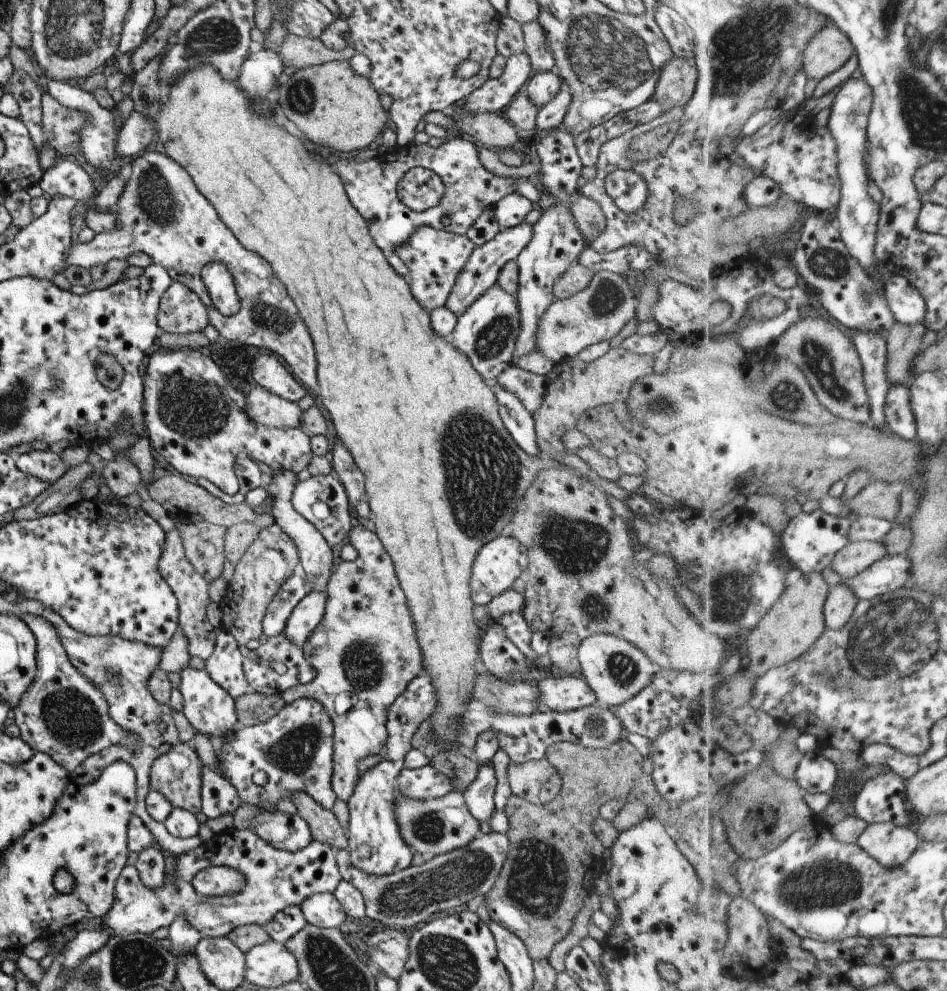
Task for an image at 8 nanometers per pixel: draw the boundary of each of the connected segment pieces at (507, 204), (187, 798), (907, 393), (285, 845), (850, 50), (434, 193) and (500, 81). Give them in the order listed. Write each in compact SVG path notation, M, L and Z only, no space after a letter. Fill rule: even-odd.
M517 192L504 196L493 207L494 218L501 229L516 227L524 223L524 218L535 208L530 200Z
M176 744L166 754L158 756L152 762L150 788L154 788L156 792L162 794L173 808L185 809L191 814L197 815L201 812L202 778L200 772L202 772L202 764L201 758L192 748L192 744Z
M894 383L887 399L885 414L891 431L910 441L919 439L919 425L912 403L913 392L908 385Z
M261 810L250 819L248 829L276 849L298 852L306 848L313 837L308 824L297 814Z
M830 22L808 44L804 67L808 78L817 82L848 64L855 56L855 42L838 25Z
M414 167L400 180L397 194L410 210L425 212L440 202L444 184L432 170Z
M525 53L516 54L507 60L502 76L489 79L479 90L470 94L462 110L476 114L497 114L512 103L513 98L529 81L531 62Z

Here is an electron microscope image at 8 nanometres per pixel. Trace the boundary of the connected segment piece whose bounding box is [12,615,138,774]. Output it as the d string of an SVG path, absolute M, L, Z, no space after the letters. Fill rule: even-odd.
M26 615L21 620L32 630L38 642L38 670L34 682L20 698L20 704L13 708L16 717L12 723L20 730L19 738L35 752L48 754L71 774L88 756L110 746L138 746L138 738L124 732L108 716L108 702L102 690L72 666L60 644L56 626L40 616Z

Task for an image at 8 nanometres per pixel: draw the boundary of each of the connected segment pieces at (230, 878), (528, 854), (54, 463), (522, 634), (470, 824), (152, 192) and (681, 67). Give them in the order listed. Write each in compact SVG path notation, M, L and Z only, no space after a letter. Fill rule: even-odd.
M220 865L200 870L194 876L192 886L202 897L230 896L246 886L246 878L242 872Z
M626 739L614 742L614 744L612 744L612 746L608 746L608 748L598 749L587 748L580 746L580 744L573 744L572 742L558 742L552 744L552 746L548 746L545 759L547 759L559 773L561 778L560 794L558 794L558 796L556 796L556 798L554 798L554 800L550 803L544 805L531 804L529 801L523 800L515 795L508 798L508 803L504 810L504 814L506 814L506 818L509 820L509 830L506 833L508 840L510 840L508 858L506 858L506 861L502 866L502 869L498 874L498 879L494 882L494 886L492 886L492 889L486 894L486 903L488 904L487 908L490 913L491 920L495 920L500 923L500 926L508 928L508 930L512 931L512 934L518 935L519 938L523 940L524 946L527 947L528 956L530 956L530 959L533 960L533 962L536 960L547 960L550 957L550 954L552 954L553 947L568 935L568 932L572 929L574 920L577 919L577 915L583 907L583 897L593 891L592 885L594 884L595 879L600 873L605 872L603 864L603 853L605 848L602 846L602 842L600 842L592 829L594 820L599 816L599 808L604 806L604 804L614 796L621 796L630 793L630 796L634 800L639 800L647 806L649 816L656 819L660 818L663 824L666 823L666 820L664 820L664 814L660 814L658 809L654 810L653 808L654 806L660 806L662 802L662 797L661 795L658 795L656 785L654 785L654 780L652 779L652 776L640 771L639 768L641 767L644 759L642 759L641 753Z
M32 451L15 456L16 467L42 482L54 484L68 470L64 460L50 451Z
M510 612L504 614L502 618L498 618L495 623L504 628L506 638L525 655L525 658L532 666L535 666L538 655L533 650L530 650L530 640L533 633L528 628L523 614L521 612Z
M457 790L445 796L427 800L406 798L399 793L395 795L396 822L404 842L414 852L419 852L425 857L436 857L463 848L480 835L478 820L468 812L464 796Z
M150 149L142 156L130 159L126 173L126 186L114 208L116 226L96 234L88 244L73 243L66 256L68 267L106 266L114 259L128 260L128 256L144 252L154 264L170 274L173 282L184 284L206 306L212 306L201 272L212 262L222 262L232 274L240 310L232 316L211 310L210 325L226 340L251 345L254 350L266 348L276 356L279 354L292 369L293 378L316 395L319 387L312 336L308 328L302 326L302 318L298 316L292 298L274 276L270 264L236 240L218 218L214 206L198 192L188 172L166 154Z
M674 55L659 76L652 98L666 111L683 108L693 98L697 85L697 68L688 57Z

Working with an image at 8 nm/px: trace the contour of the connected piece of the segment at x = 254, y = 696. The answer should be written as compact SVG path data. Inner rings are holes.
M249 691L235 700L238 725L246 727L266 722L276 716L285 704L281 695L267 696Z

